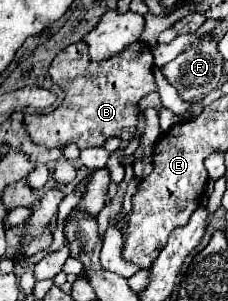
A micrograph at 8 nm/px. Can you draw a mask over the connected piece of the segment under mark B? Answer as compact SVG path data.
M85 42L71 44L51 62L49 74L53 82L67 92L67 98L49 114L25 116L25 128L35 144L45 148L65 148L67 144L77 144L79 150L85 150L91 146L105 146L107 138L113 136L123 142L135 138L137 118L141 114L139 100L157 92L151 48L145 42L137 42L125 52L103 62L93 62L87 48L89 46Z

